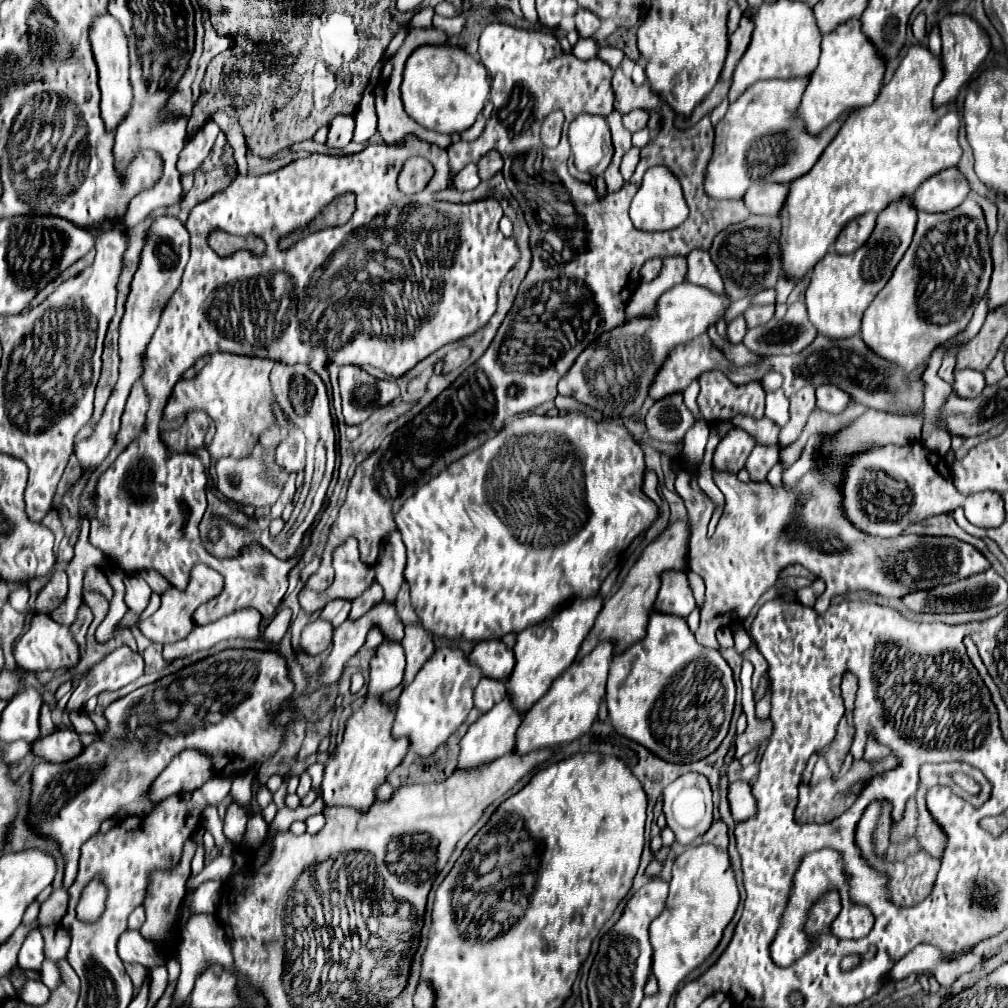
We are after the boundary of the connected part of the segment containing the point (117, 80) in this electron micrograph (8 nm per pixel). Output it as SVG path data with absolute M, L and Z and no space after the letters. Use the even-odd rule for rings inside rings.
M112 15L96 17L88 29L88 39L98 67L98 85L102 91L102 119L106 123L106 129L114 131L120 125L122 117L126 117L132 103L132 87L128 79L128 39L120 29L120 23L116 23Z

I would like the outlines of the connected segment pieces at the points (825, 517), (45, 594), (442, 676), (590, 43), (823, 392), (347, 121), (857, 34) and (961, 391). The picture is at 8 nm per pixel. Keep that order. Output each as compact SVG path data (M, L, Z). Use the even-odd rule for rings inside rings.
M868 409L836 433L832 445L824 453L824 461L808 471L794 489L788 489L786 485L772 487L768 481L742 483L732 473L714 471L714 483L726 497L724 513L702 553L688 553L688 569L702 577L706 588L696 641L704 647L718 649L716 631L730 625L732 619L746 619L756 601L776 583L778 573L794 563L804 565L816 577L826 581L826 593L820 595L814 605L818 613L828 609L832 595L846 593L850 589L868 589L884 597L904 597L908 593L930 589L940 583L952 583L988 569L988 559L972 545L958 539L922 535L880 539L856 529L846 519L842 485L848 459L864 449L884 445L904 447L920 441L920 429L920 417L902 417ZM910 553L920 553L920 561L910 561ZM930 555L932 561L926 559L924 565L922 557ZM892 567L898 571L892 573Z
M54 571L48 585L41 590L35 600L35 609L39 613L52 613L66 599L68 577L66 571Z
M452 647L436 649L426 665L418 671L416 679L400 695L392 735L408 735L412 743L410 749L416 751L420 757L432 755L436 747L442 745L462 725L462 721L474 707L472 697L480 679L482 671L468 661L464 651Z
M578 39L578 43L572 47L572 55L582 59L582 61L594 59L596 51L598 51L598 45L594 39Z
M820 385L816 389L816 407L822 411L842 413L850 401L852 399L848 399L848 393L836 389L836 385Z
M338 115L330 123L330 133L328 133L328 147L346 147L352 141L354 135L354 117Z
M842 23L838 31L822 37L822 55L816 71L810 77L810 85L804 91L798 115L806 121L810 133L820 133L824 127L834 123L840 115L854 109L872 105L880 93L880 85L886 71L886 59L876 53L874 43L862 33L860 23Z
M964 369L964 371L954 371L954 391L956 395L964 397L964 399L972 399L978 397L982 393L982 389L986 387L984 375L972 369Z

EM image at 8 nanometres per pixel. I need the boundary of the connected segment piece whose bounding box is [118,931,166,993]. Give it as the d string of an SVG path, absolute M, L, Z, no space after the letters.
M124 931L118 939L118 957L126 965L126 971L130 973L134 981L134 991L142 987L146 975L144 971L150 971L156 965L166 963L166 955L160 953L150 941L146 941L138 931Z

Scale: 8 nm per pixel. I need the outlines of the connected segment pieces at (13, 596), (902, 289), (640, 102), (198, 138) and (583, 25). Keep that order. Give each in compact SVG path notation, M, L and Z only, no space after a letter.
M18 587L18 589L14 589L10 595L8 595L8 601L10 601L10 605L16 609L16 611L20 611L20 613L24 613L26 611L26 601L28 601L28 591L26 591L26 587Z
M966 199L956 209L944 213L918 213L918 225L912 245L904 253L902 261L896 265L886 287L876 295L872 305L866 309L862 319L864 343L880 353L884 359L900 365L904 371L912 371L926 363L932 351L946 339L960 333L972 319L976 303L988 289L992 275L992 257L988 243L988 227L980 205Z
M616 69L614 71L614 77L612 77L612 89L614 89L614 95L616 95L616 103L614 103L614 109L618 113L630 113L632 109L656 109L660 105L660 99L648 89L648 83L644 83L642 87L636 89L636 85L632 83L630 77L626 77L622 73L622 69Z
M206 121L206 125L190 141L186 141L186 145L180 153L180 159L178 159L178 171L182 175L194 173L202 165L202 161L208 157L208 153L212 149L218 133L220 133L220 127L214 121Z
M580 9L576 13L576 31L580 37L592 37L600 27L600 19L594 13L588 13L586 9Z

